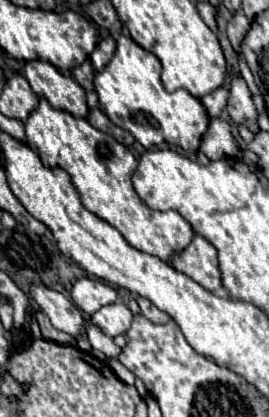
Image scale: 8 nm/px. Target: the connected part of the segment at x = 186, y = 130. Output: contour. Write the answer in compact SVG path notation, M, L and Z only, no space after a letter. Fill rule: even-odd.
M122 34L118 38L112 60L94 76L94 90L98 94L100 110L116 126L128 130L146 150L160 146L164 140L168 146L180 146L188 154L198 152L200 140L210 122L208 112L204 110L202 102L186 90L176 90L172 94L166 92L160 82L160 60L152 52L140 48L130 36ZM138 110L146 110L148 114L152 114L158 126L138 124L134 118Z

